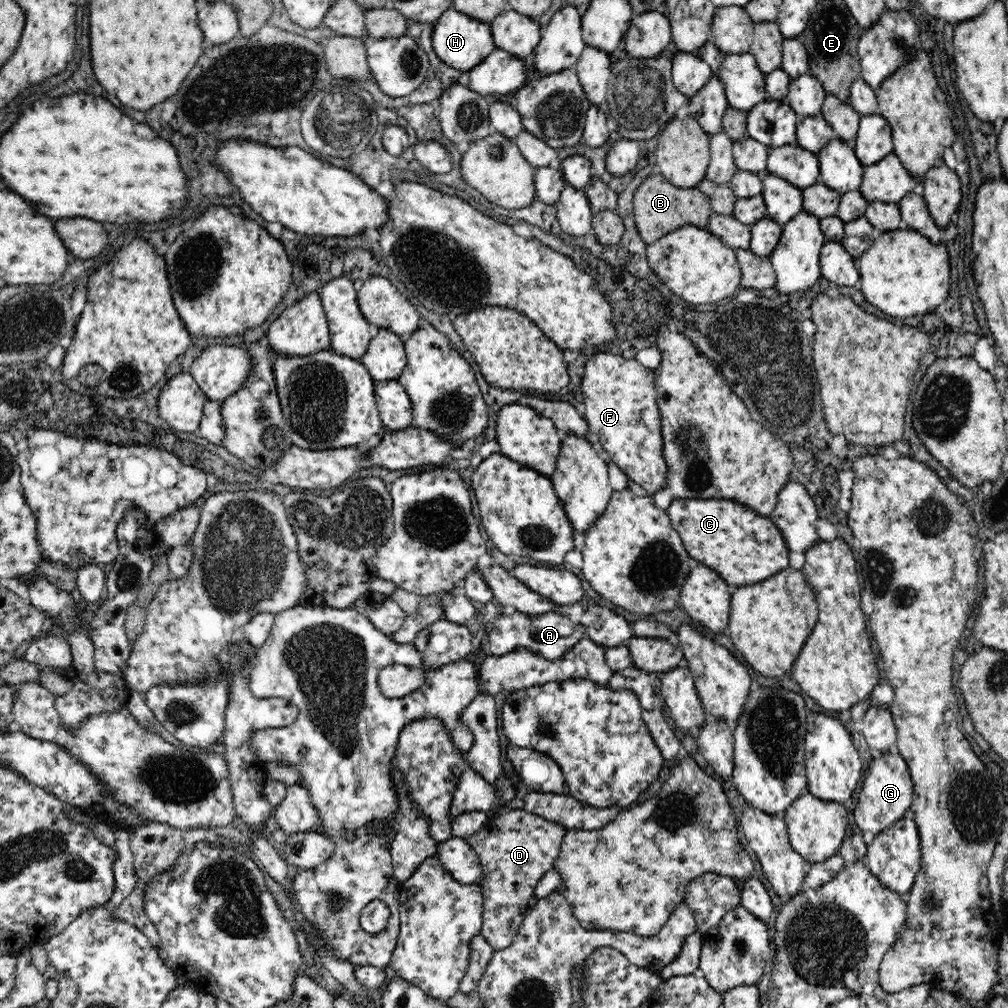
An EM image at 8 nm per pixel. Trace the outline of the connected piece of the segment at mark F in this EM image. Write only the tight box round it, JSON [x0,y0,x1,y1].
[582,353,668,496]

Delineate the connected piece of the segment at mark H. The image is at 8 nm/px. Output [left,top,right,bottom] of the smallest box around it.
[432,8,494,71]

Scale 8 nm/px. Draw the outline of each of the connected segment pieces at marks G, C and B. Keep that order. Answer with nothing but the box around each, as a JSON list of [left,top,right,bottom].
[[854,749,915,836],[666,498,789,588],[632,172,714,245]]

